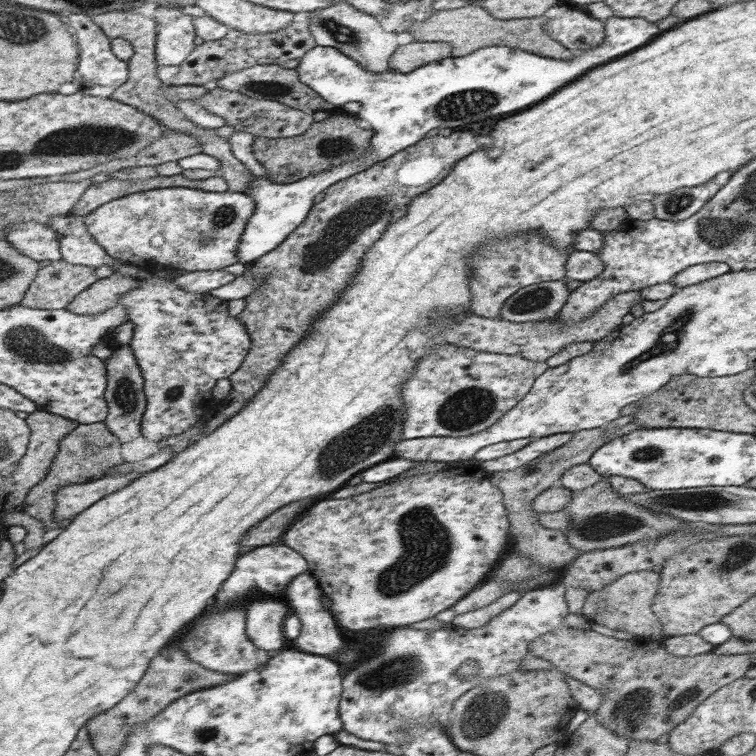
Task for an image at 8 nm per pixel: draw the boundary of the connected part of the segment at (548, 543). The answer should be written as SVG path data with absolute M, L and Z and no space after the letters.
M630 422L621 428L613 429L611 434L603 427L582 429L581 431L573 432L574 438L570 439L570 442L558 447L557 450L542 455L538 459L534 459L528 466L517 468L516 471L491 474L490 480L503 493L503 502L508 508L508 518L512 522L512 534L515 539L514 549L522 553L523 556L529 556L531 560L542 565L546 570L560 571L561 575L567 573L569 566L584 553L572 548L566 533L552 534L551 531L544 529L537 522L536 512L532 507L534 498L539 496L544 490L551 488L552 485L558 484L559 478L562 477L562 473L566 469L587 463L593 454L608 441L640 428L645 427L636 424L636 422Z

